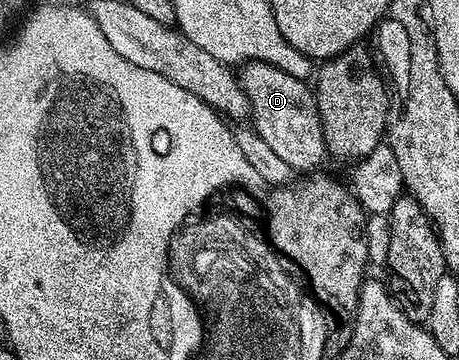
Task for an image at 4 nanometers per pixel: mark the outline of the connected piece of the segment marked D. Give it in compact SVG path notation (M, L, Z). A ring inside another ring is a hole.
M269 62L243 63L238 77L252 105L251 129L266 140L275 155L286 160L293 172L315 171L319 167L316 165L326 158L326 151L313 87L305 79L290 76L290 72Z

